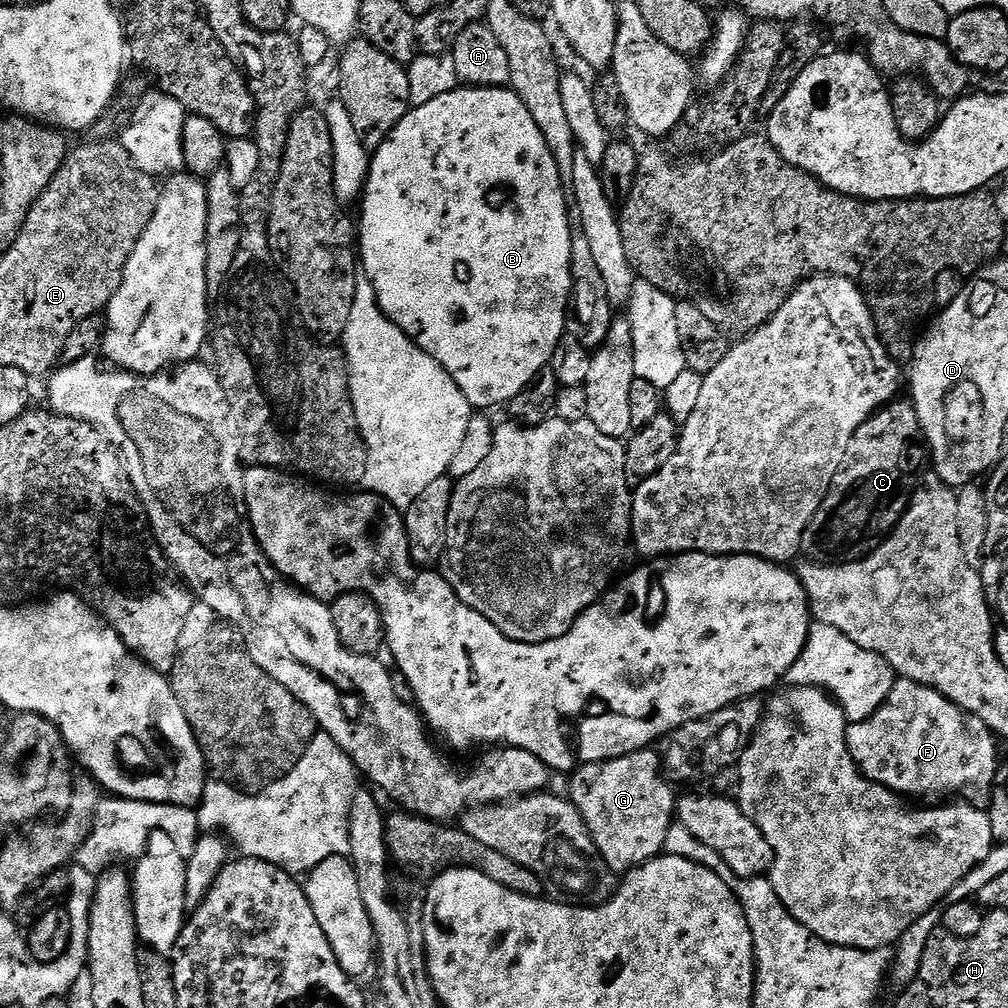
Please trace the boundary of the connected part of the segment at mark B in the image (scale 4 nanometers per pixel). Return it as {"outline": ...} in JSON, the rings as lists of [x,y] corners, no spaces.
{"outline":[[[461,86],[461,87],[458,87],[458,88],[456,88],[456,89],[455,89],[455,90],[454,90],[454,91],[453,91],[453,92],[451,92],[451,93],[450,93],[450,94],[442,94],[442,98],[434,98],[434,102],[426,102],[426,106],[418,106],[418,107],[417,107],[417,108],[412,108],[412,109],[411,109],[411,110],[409,110],[409,111],[408,111],[408,112],[407,112],[407,113],[406,113],[406,114],[405,114],[405,116],[404,116],[404,117],[403,117],[403,118],[402,118],[402,122],[398,122],[398,126],[397,126],[397,127],[396,127],[396,128],[395,128],[395,130],[393,130],[393,132],[392,132],[392,133],[390,133],[390,135],[389,135],[389,136],[388,136],[388,138],[387,138],[387,140],[385,140],[385,141],[383,141],[383,143],[381,143],[381,144],[380,144],[380,145],[379,145],[379,147],[377,147],[377,148],[380,148],[380,149],[378,149],[378,150],[377,150],[377,152],[374,152],[374,155],[373,155],[373,156],[372,156],[372,157],[371,157],[371,160],[370,160],[370,167],[369,167],[369,169],[368,169],[368,178],[367,178],[367,181],[366,181],[366,183],[365,183],[365,185],[364,185],[364,190],[363,190],[363,193],[362,193],[362,203],[361,203],[361,204],[360,204],[360,205],[359,205],[359,208],[360,208],[360,207],[361,207],[361,208],[360,208],[360,220],[359,220],[359,216],[358,216],[358,264],[359,264],[359,267],[360,267],[360,268],[361,268],[361,269],[362,269],[362,272],[363,272],[363,275],[366,275],[366,276],[368,276],[368,277],[369,277],[369,278],[370,278],[370,282],[371,282],[371,283],[372,283],[372,285],[373,285],[373,286],[374,286],[374,294],[375,294],[375,295],[376,295],[376,297],[377,297],[377,298],[378,298],[378,306],[379,306],[379,307],[380,307],[380,308],[381,308],[381,309],[382,309],[382,310],[383,310],[383,312],[384,312],[384,313],[385,313],[385,314],[386,314],[386,318],[390,318],[390,322],[394,322],[394,326],[398,326],[398,327],[399,327],[399,328],[400,328],[400,329],[402,329],[402,330],[403,330],[403,331],[404,331],[404,332],[405,332],[405,333],[406,333],[406,335],[408,335],[408,336],[409,336],[409,338],[410,338],[410,339],[412,339],[412,340],[413,340],[413,341],[414,341],[414,342],[415,342],[415,343],[416,343],[416,344],[417,344],[417,346],[419,346],[419,348],[420,348],[420,349],[421,349],[421,350],[422,350],[422,351],[423,351],[423,352],[425,352],[425,353],[426,353],[426,354],[430,354],[430,358],[434,358],[434,359],[435,359],[435,360],[436,360],[436,361],[438,361],[438,362],[439,362],[439,364],[440,364],[440,365],[441,365],[441,366],[443,366],[443,367],[444,367],[444,369],[445,369],[445,370],[446,370],[446,374],[450,374],[450,378],[454,378],[454,382],[455,382],[455,383],[456,383],[456,385],[457,385],[457,386],[458,386],[458,390],[462,390],[462,394],[466,394],[466,398],[467,398],[467,399],[468,399],[468,401],[470,401],[470,403],[472,403],[472,407],[473,407],[473,409],[476,409],[476,410],[488,410],[488,409],[484,409],[484,408],[496,408],[496,407],[498,407],[498,406],[499,406],[499,404],[500,404],[500,407],[501,407],[501,406],[506,406],[506,405],[507,405],[507,404],[509,404],[509,403],[510,403],[510,402],[511,402],[511,400],[513,400],[513,398],[515,398],[515,397],[516,397],[516,396],[517,396],[517,395],[518,395],[518,394],[522,394],[522,390],[523,390],[523,389],[524,389],[524,387],[526,387],[526,385],[527,385],[527,384],[528,384],[528,383],[530,383],[530,381],[531,381],[531,380],[532,380],[532,379],[534,379],[534,378],[535,378],[535,376],[537,376],[537,374],[539,374],[539,372],[541,372],[541,370],[543,370],[543,369],[544,369],[544,368],[546,368],[546,367],[549,367],[549,365],[551,365],[551,362],[552,362],[552,355],[553,355],[553,354],[554,354],[554,350],[555,350],[555,349],[556,349],[556,347],[557,347],[557,346],[558,346],[558,342],[559,342],[559,341],[560,341],[560,340],[561,340],[561,339],[562,339],[562,338],[563,338],[563,337],[564,337],[564,336],[565,336],[565,335],[566,335],[566,328],[564,328],[564,323],[566,323],[566,322],[567,322],[567,320],[568,320],[568,323],[569,323],[569,320],[570,320],[570,301],[571,301],[571,299],[572,299],[572,241],[573,241],[573,239],[574,239],[574,233],[572,233],[572,220],[571,220],[571,218],[570,218],[570,217],[568,217],[568,202],[569,202],[569,206],[570,206],[570,196],[569,196],[569,193],[568,193],[568,196],[567,196],[567,194],[566,194],[566,193],[564,193],[564,182],[565,182],[565,186],[566,186],[566,180],[565,180],[565,177],[564,177],[564,180],[563,180],[563,178],[562,178],[562,177],[560,177],[560,164],[559,164],[559,162],[558,162],[558,161],[556,161],[556,156],[557,156],[557,153],[556,153],[556,152],[555,152],[555,151],[554,151],[554,150],[553,150],[553,149],[552,149],[552,147],[551,147],[551,146],[550,146],[550,145],[548,145],[548,139],[546,139],[546,138],[545,138],[545,137],[544,137],[544,129],[543,129],[543,128],[540,128],[540,127],[538,127],[538,125],[537,125],[537,124],[536,124],[536,123],[535,123],[535,122],[534,122],[534,118],[530,118],[530,110],[526,110],[526,106],[525,106],[525,105],[524,105],[524,103],[523,103],[523,102],[522,102],[522,98],[521,98],[521,97],[520,97],[520,95],[518,95],[518,93],[517,93],[517,92],[514,92],[514,91],[512,91],[512,89],[511,89],[511,87],[506,87],[506,88],[473,88],[473,87],[471,87],[471,86]]]}

